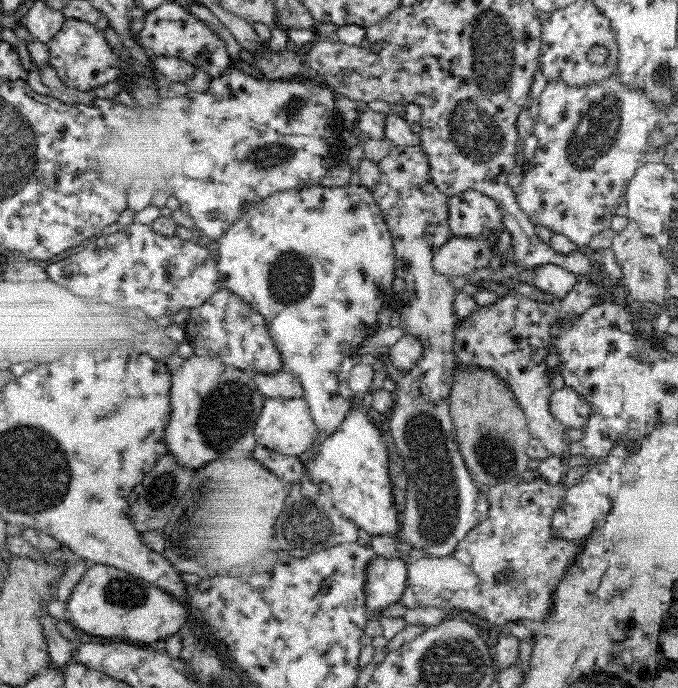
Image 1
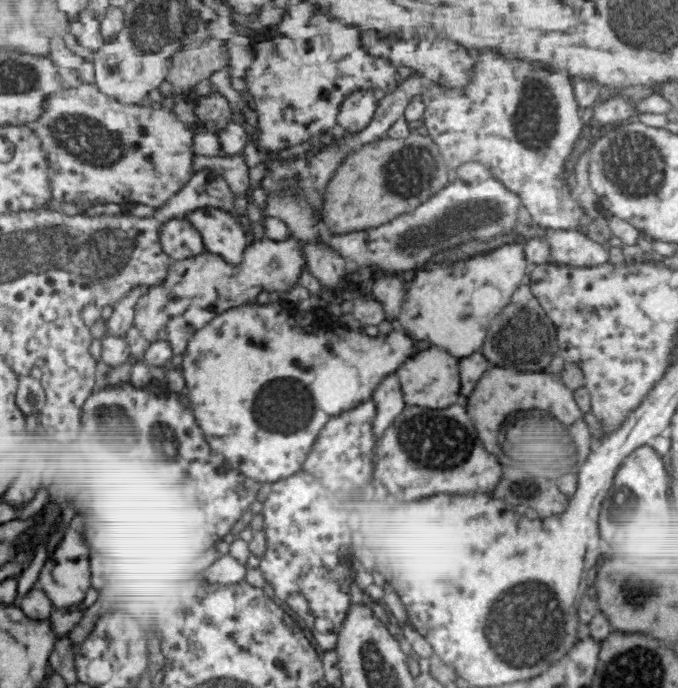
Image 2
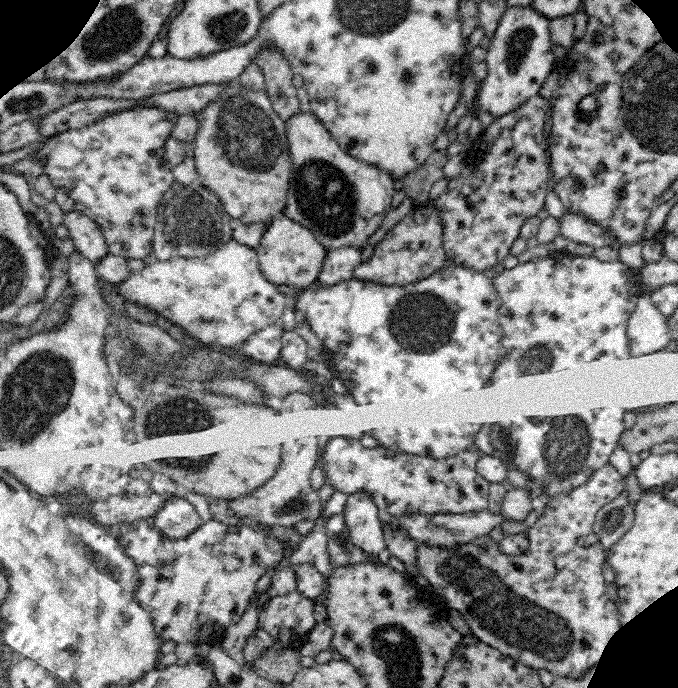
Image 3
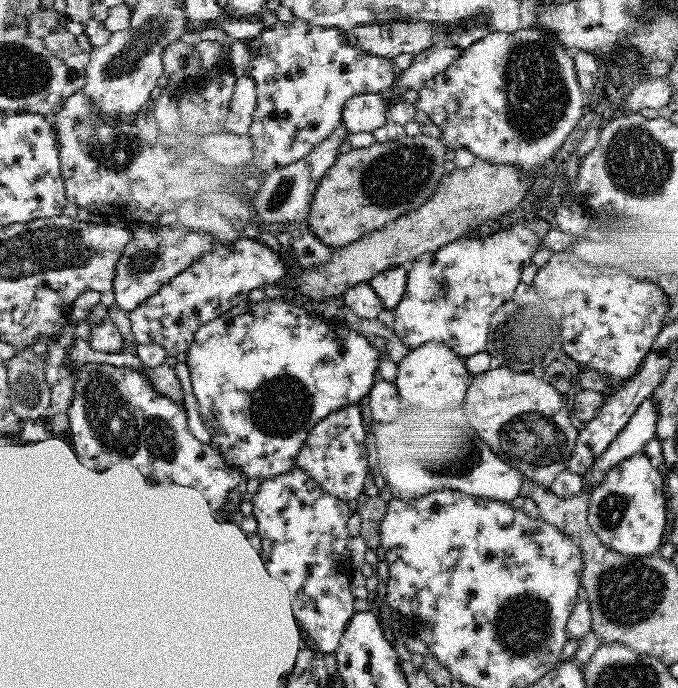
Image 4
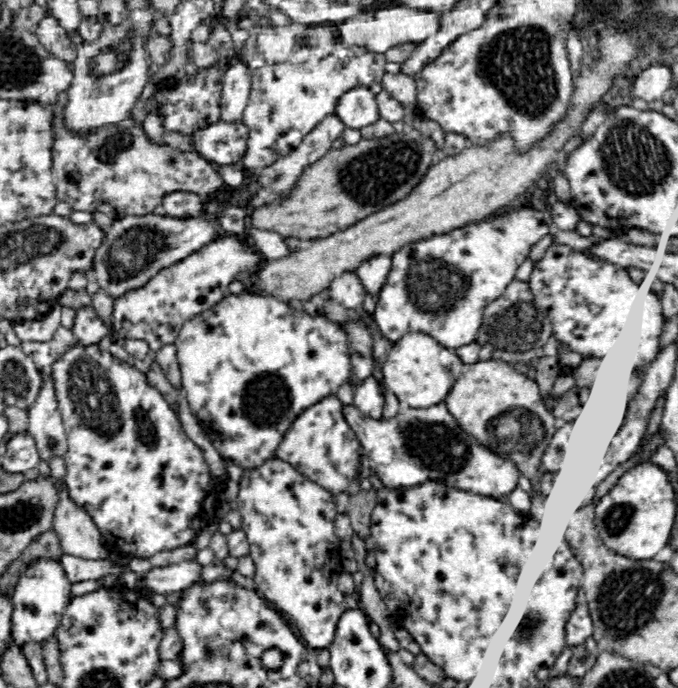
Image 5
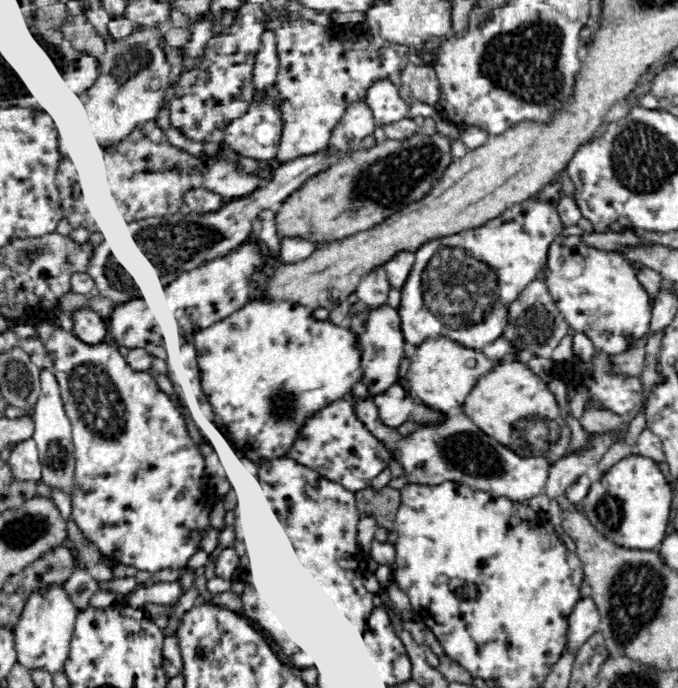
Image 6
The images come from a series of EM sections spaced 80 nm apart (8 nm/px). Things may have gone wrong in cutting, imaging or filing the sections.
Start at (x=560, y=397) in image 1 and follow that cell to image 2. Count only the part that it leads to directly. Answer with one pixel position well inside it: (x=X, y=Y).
(x=354, y=113)

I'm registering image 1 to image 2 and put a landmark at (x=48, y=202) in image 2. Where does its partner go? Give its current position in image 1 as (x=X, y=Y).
(x=537, y=88)

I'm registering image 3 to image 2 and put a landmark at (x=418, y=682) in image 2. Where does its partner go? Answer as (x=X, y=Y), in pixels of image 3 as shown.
(x=492, y=19)

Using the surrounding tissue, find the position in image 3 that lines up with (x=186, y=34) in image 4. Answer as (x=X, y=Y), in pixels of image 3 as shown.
(x=260, y=686)

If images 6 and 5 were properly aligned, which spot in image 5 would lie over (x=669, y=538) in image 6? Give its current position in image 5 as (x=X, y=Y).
(x=666, y=548)

